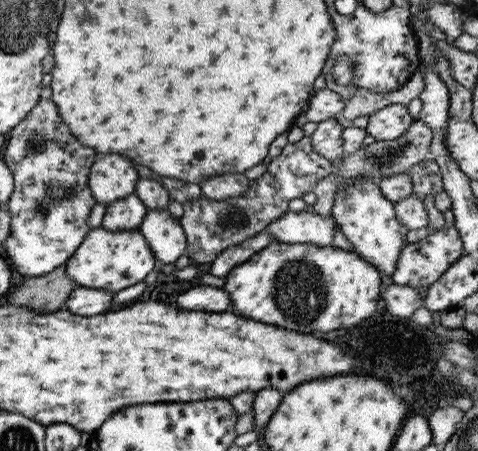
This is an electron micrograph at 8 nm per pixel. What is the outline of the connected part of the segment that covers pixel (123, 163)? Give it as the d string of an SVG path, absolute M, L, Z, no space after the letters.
M105 154L91 166L89 190L96 203L110 205L136 192L138 172L121 154Z

